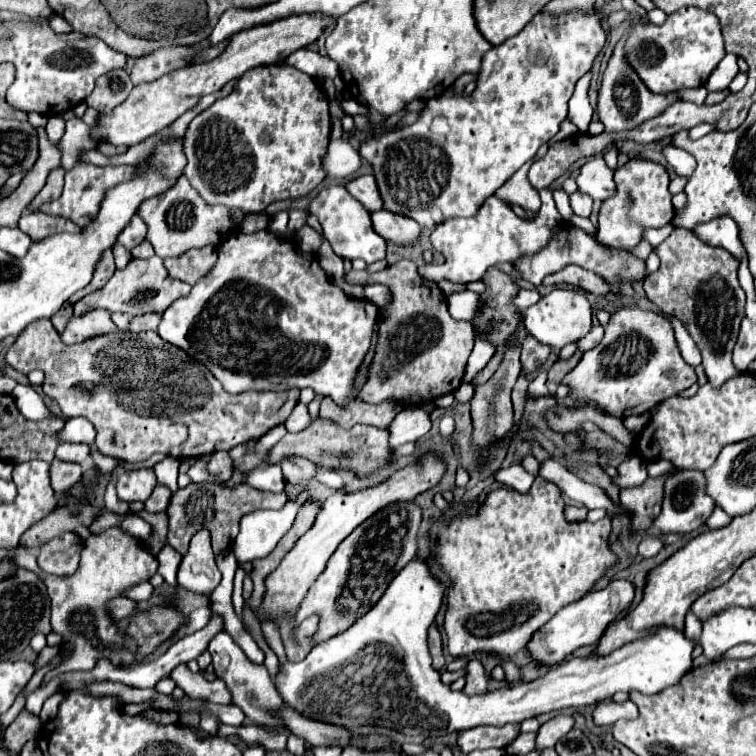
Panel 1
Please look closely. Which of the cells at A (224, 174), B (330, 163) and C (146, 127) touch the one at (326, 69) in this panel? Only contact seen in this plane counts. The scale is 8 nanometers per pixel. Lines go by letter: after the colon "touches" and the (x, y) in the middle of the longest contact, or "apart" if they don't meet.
A: touches (302, 72)
B: apart
C: touches (293, 52)

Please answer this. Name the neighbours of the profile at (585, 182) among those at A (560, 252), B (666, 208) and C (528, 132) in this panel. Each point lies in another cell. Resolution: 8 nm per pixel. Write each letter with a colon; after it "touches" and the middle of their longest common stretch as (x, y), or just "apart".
A: apart
B: touches (616, 188)
C: apart

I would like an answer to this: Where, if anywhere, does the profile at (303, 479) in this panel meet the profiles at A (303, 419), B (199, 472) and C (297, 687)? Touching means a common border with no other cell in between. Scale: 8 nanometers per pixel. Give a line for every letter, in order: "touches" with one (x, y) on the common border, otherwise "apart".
A: apart
B: apart
C: apart

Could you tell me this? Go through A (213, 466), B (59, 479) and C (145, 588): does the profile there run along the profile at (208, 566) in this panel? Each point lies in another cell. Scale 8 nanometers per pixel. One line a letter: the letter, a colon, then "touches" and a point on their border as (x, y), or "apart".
A: apart
B: apart
C: apart

